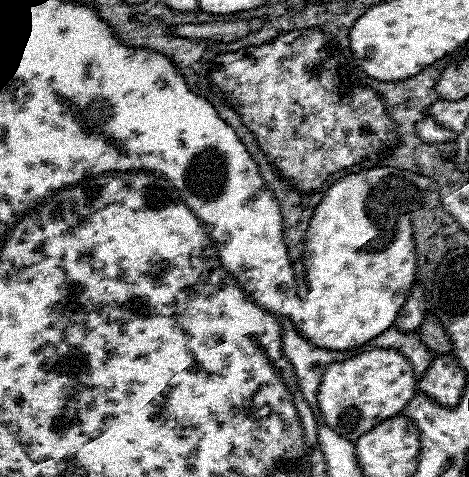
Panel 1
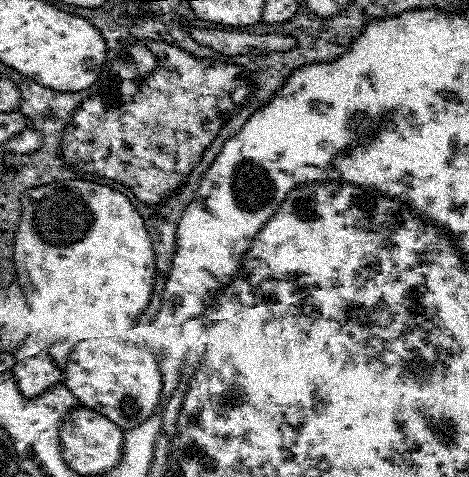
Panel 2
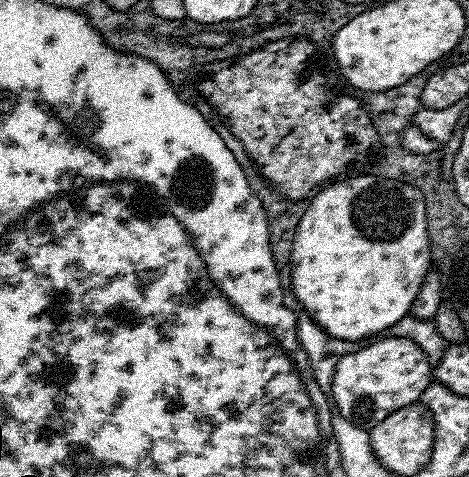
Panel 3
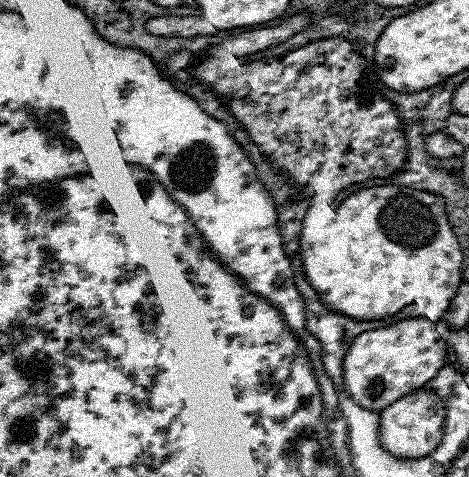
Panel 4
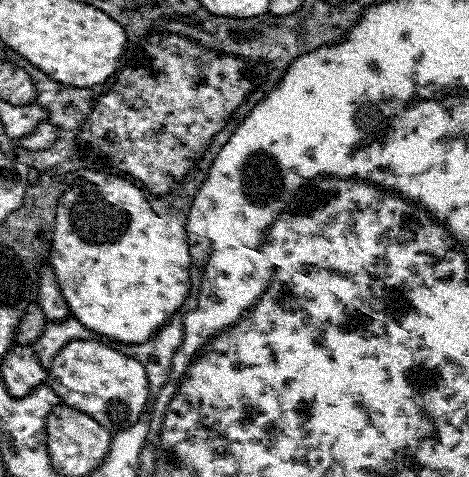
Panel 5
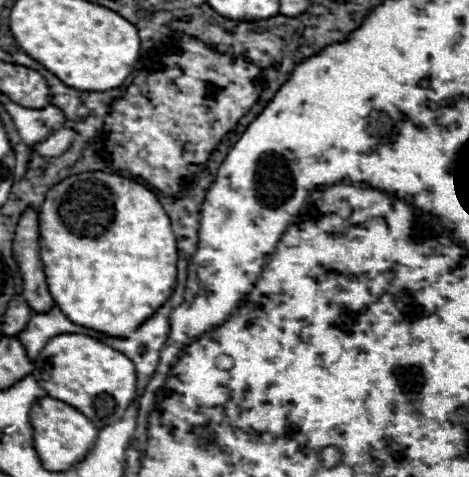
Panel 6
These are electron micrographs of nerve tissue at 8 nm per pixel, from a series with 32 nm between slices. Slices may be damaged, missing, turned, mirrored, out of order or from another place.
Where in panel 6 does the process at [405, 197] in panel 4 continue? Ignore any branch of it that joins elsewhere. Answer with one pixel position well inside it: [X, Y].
[110, 258]

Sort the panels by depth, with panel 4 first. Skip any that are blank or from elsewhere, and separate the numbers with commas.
4, 2, 1, 3, 5, 6

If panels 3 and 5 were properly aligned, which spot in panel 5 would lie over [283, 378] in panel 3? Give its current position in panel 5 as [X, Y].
[198, 382]

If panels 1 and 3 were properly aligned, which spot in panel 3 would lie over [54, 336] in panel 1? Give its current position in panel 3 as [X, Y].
[40, 345]

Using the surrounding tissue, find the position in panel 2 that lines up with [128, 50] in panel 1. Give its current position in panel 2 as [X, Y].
[330, 61]

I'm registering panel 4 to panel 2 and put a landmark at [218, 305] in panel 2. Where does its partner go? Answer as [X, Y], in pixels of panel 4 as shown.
[233, 285]

